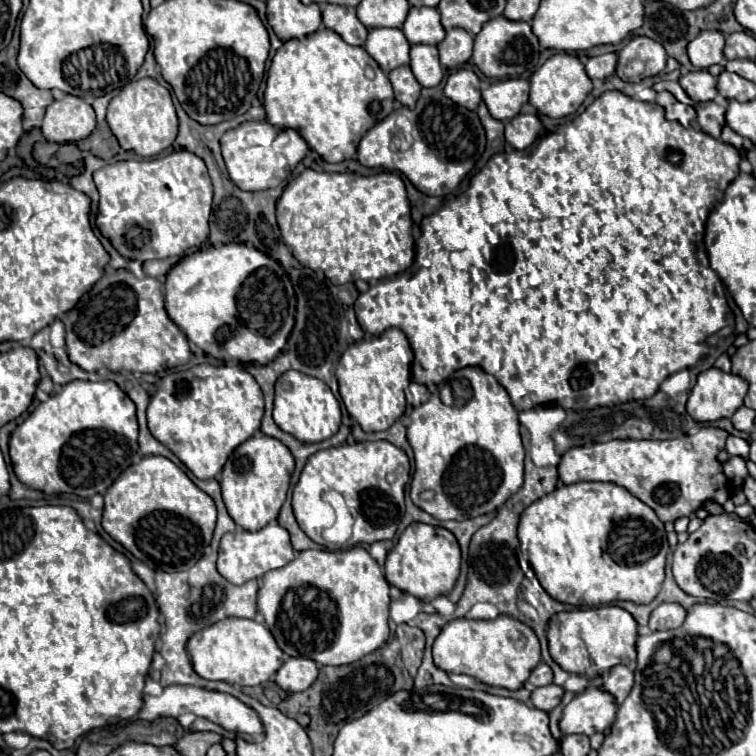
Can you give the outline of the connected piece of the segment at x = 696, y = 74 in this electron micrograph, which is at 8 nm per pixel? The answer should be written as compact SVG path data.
M689 71L679 83L693 101L713 101L719 95L717 79L709 71Z

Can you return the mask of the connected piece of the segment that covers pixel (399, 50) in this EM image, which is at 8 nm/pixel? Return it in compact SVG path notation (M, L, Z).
M369 29L365 49L379 63L385 75L395 67L409 65L411 45L401 29Z

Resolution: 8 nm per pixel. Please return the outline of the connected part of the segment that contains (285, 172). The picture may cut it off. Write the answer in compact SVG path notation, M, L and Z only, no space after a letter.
M245 121L239 127L229 129L221 137L221 151L223 151L229 177L239 189L263 191L263 189L277 187L281 181L285 181L291 175L291 171L297 167L297 163L303 161L303 157L309 151L309 145L295 129L277 131L267 121L263 123Z

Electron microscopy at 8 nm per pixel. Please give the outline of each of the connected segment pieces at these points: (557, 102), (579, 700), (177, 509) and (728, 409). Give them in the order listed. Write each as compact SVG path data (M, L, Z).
M557 53L551 55L533 75L531 75L531 97L529 103L543 115L547 117L567 117L571 113L575 113L581 103L585 101L585 97L589 95L589 91L593 89L591 79L585 73L583 63L569 53Z
M601 685L587 687L581 695L575 695L565 705L559 721L561 733L603 733L617 719L617 703L609 691L601 691Z
M143 457L141 463L127 467L105 493L103 529L155 571L173 573L193 567L211 543L215 521L213 499L167 457Z
M711 367L711 369L699 373L697 383L691 389L691 395L689 395L689 401L687 401L687 413L699 423L717 421L721 417L729 419L743 405L743 399L747 395L747 391L749 391L749 383L745 379L741 379L739 375L725 373L717 367Z

